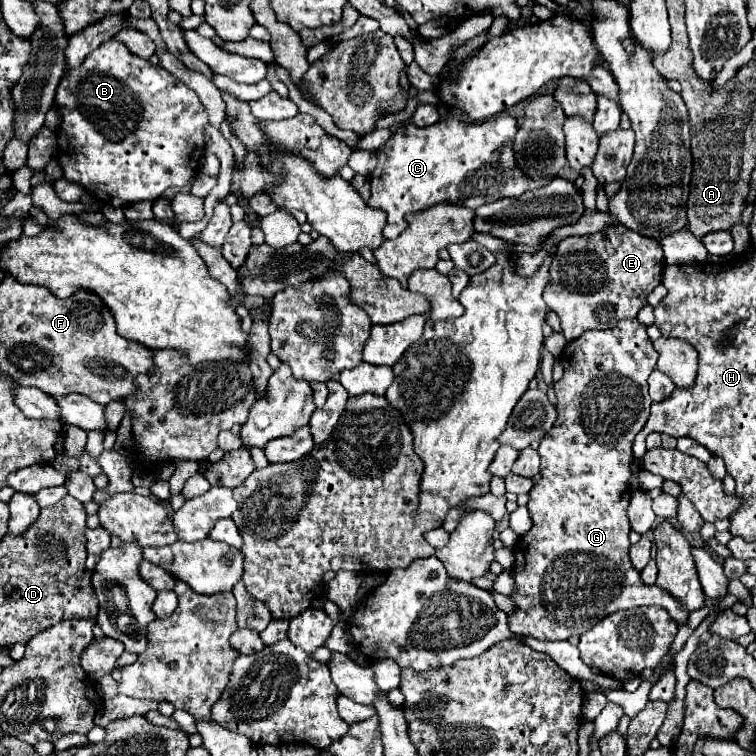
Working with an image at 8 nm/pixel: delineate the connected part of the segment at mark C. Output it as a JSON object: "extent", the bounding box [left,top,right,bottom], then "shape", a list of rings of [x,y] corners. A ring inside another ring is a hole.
{"extent":[369,115,543,239],"shape":[[[497,115],[481,123],[463,123],[459,119],[443,119],[429,127],[417,127],[409,123],[405,129],[397,129],[389,143],[377,151],[379,169],[371,175],[369,205],[387,211],[387,225],[383,229],[385,239],[395,239],[405,229],[405,215],[423,211],[437,203],[459,203],[469,209],[477,209],[485,203],[493,203],[503,197],[519,197],[525,191],[533,191],[543,181],[531,181],[519,173],[513,157],[511,143],[517,133],[517,121],[511,115]]]}

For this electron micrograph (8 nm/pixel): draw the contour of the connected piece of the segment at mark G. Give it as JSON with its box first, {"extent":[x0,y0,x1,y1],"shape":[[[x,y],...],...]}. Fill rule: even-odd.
{"extent":[509,319,687,641],"shape":[[[637,319],[621,321],[613,329],[585,331],[579,339],[569,341],[561,353],[563,377],[555,383],[557,395],[557,425],[541,439],[541,481],[529,491],[529,515],[533,527],[515,543],[515,565],[513,579],[515,591],[509,595],[515,609],[509,615],[509,629],[513,633],[531,635],[539,641],[563,641],[571,635],[583,635],[597,621],[607,615],[641,607],[661,605],[677,623],[687,621],[685,607],[659,587],[647,587],[639,571],[629,561],[629,519],[627,507],[631,489],[631,445],[635,435],[643,429],[651,397],[647,393],[647,377],[655,369],[657,351],[653,349],[645,325]]]}

